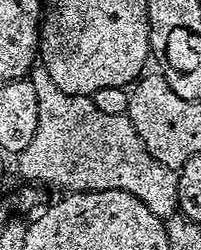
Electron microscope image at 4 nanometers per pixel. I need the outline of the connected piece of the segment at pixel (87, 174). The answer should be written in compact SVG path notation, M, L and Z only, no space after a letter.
M43 66L33 67L30 79L38 94L38 130L34 130L30 146L18 153L25 181L64 188L60 190L68 194L122 190L134 194L150 214L161 218L177 215L177 169L162 166L146 150L128 115L102 114L91 96L71 96L58 90Z

